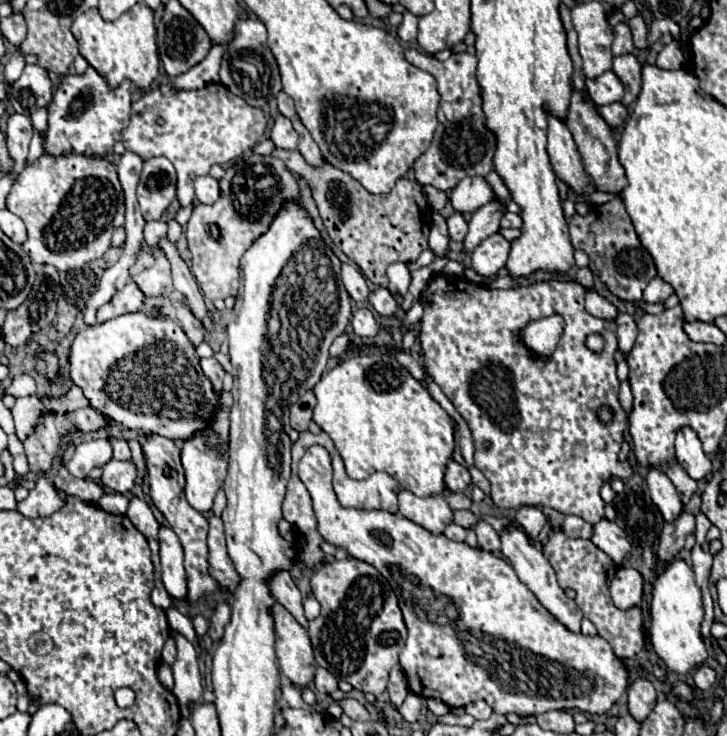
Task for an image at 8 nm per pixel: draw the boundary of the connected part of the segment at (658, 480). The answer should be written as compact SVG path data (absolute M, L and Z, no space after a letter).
M652 467L646 475L646 481L648 481L652 501L656 503L656 507L664 515L664 519L674 521L682 511L682 501L678 497L676 487L672 487L672 481L668 479L668 475L664 475L662 469Z

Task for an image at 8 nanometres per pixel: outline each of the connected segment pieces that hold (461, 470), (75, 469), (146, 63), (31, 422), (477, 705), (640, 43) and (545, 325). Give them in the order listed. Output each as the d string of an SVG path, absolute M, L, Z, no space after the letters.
M450 461L448 469L446 469L446 475L444 475L444 483L450 491L464 491L470 485L470 473L464 465L460 465L456 461Z
M94 439L90 443L80 443L66 467L74 477L84 479L94 467L104 467L108 459L112 459L112 445L108 439Z
M144 3L134 5L134 9L112 23L106 23L98 15L98 9L88 9L72 23L72 35L78 41L80 55L106 79L108 87L120 87L120 83L128 79L136 89L144 91L158 77L160 59L156 47L154 13Z
M37 396L16 398L13 409L15 409L15 432L20 441L24 441L36 429L38 417L48 413Z
M474 701L474 703L466 705L464 711L468 715L472 715L474 719L488 719L492 715L492 709L490 709L490 705L486 701Z
M634 15L630 19L626 19L630 31L632 31L632 37L634 37L634 45L638 49L646 49L648 47L648 41L646 41L646 35L648 35L648 27L642 19L642 15Z
M560 315L530 321L522 329L522 341L536 357L548 357L556 349L562 329L564 329L564 321Z

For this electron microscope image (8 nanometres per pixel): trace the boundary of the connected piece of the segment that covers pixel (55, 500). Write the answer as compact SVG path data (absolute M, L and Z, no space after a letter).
M40 477L30 495L22 503L18 503L18 511L24 517L48 517L56 513L60 507L64 507L64 503L66 499L56 491L52 481Z

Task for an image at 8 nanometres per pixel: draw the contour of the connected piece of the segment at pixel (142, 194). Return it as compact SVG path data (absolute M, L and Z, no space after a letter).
M154 157L144 161L136 195L144 219L160 219L170 201L176 197L174 165L166 157Z

